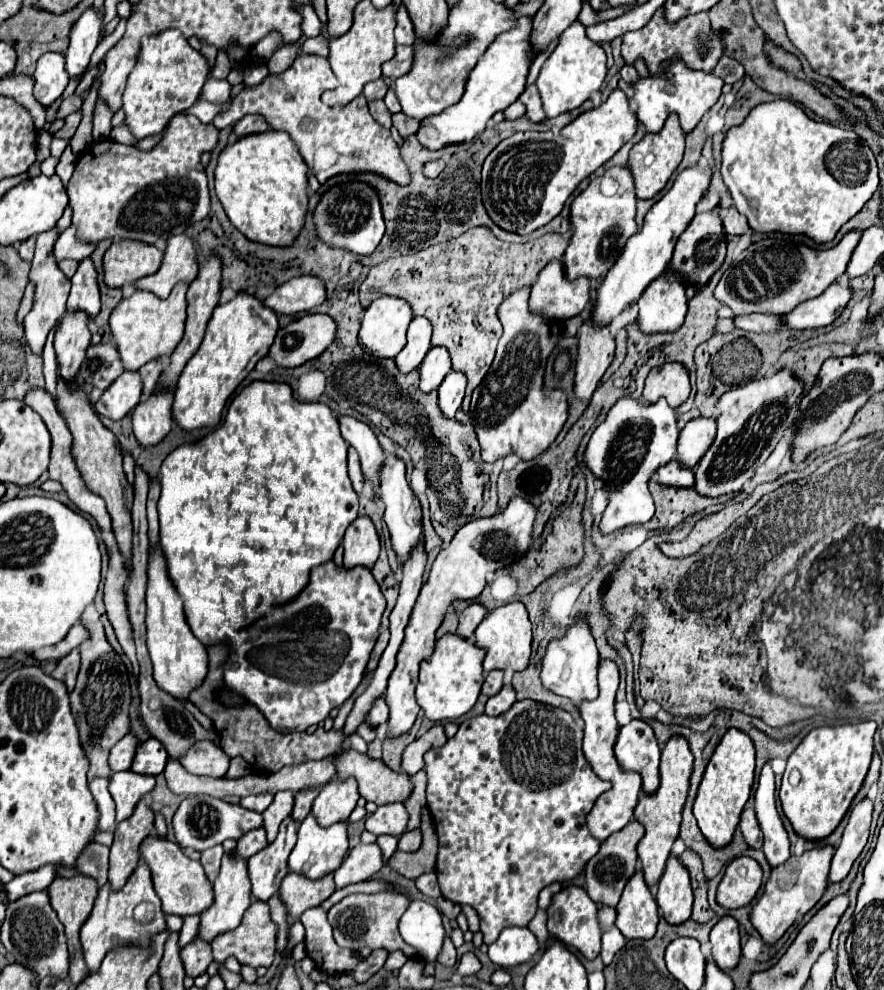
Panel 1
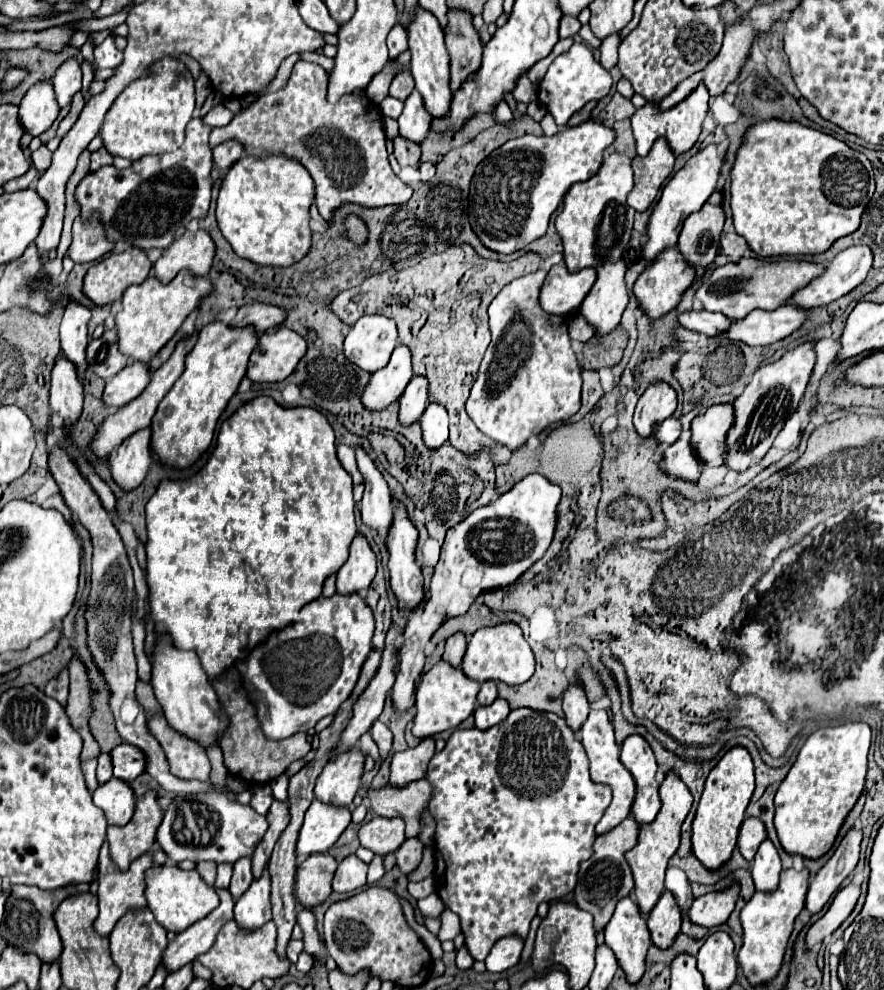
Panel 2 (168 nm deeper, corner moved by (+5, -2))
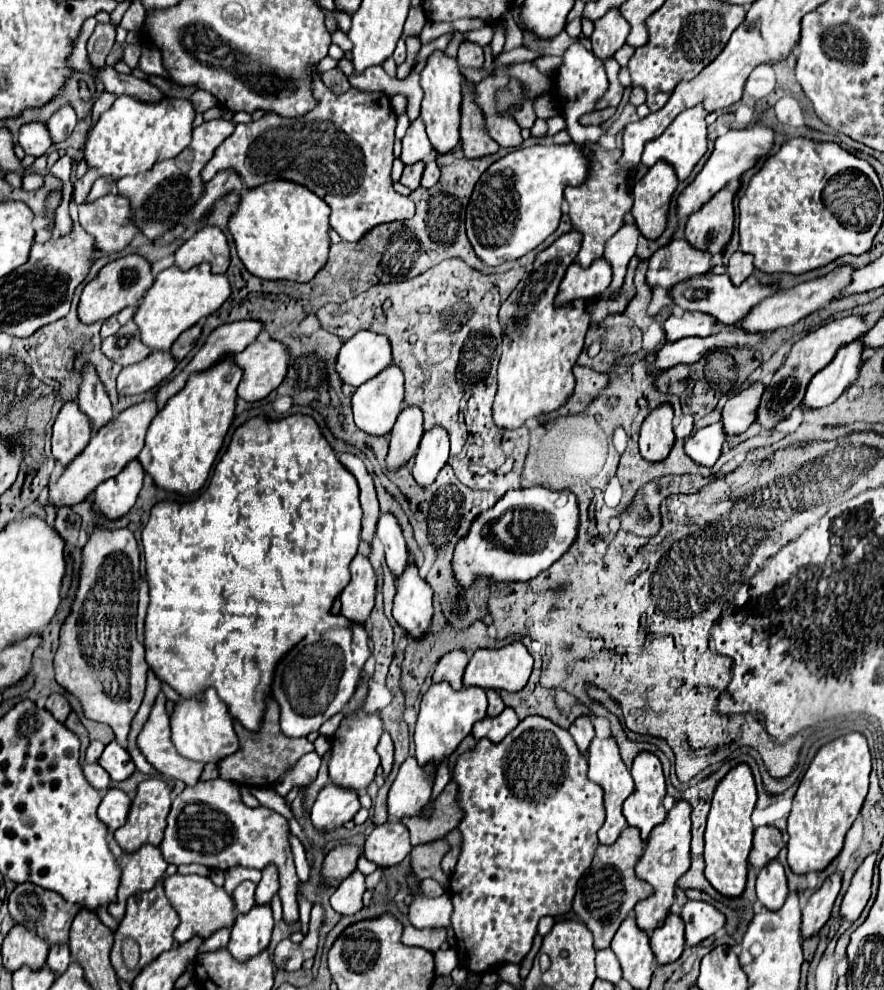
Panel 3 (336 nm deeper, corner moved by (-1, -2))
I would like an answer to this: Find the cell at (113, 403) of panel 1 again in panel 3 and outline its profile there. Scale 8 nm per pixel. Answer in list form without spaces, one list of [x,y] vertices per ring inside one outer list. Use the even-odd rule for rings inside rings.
[[[153,351],[147,359],[139,361],[137,365],[123,367],[117,377],[117,391],[121,395],[145,393],[165,381],[173,373],[175,365],[177,361],[171,351]]]

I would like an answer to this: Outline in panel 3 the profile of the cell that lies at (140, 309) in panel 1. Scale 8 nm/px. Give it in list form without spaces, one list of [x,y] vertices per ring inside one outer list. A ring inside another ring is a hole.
[[[201,263],[189,271],[181,271],[179,267],[163,269],[151,289],[145,293],[139,311],[133,321],[141,329],[141,341],[151,349],[167,351],[177,341],[177,337],[193,327],[199,319],[215,313],[231,295],[231,287],[225,275],[213,275],[209,263]]]

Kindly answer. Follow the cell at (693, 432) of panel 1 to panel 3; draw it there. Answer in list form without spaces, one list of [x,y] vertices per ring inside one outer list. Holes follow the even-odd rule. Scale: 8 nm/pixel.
[[[761,381],[753,383],[751,387],[743,389],[741,393],[733,395],[725,407],[723,407],[723,423],[729,431],[729,437],[747,431],[747,427],[757,419],[757,407],[761,401],[761,395],[765,391],[765,385]]]

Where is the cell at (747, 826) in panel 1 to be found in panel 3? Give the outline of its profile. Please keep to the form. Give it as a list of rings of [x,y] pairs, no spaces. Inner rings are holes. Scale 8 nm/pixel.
[[[759,827],[753,837],[753,849],[749,853],[749,865],[751,867],[765,867],[771,863],[783,847],[781,831],[777,827]]]

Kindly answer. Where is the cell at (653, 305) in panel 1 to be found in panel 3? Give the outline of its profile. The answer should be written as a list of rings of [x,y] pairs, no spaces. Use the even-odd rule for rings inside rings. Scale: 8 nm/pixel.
[[[673,239],[667,247],[653,253],[647,263],[647,283],[669,289],[681,279],[703,275],[711,269],[711,255],[689,245],[685,239]]]

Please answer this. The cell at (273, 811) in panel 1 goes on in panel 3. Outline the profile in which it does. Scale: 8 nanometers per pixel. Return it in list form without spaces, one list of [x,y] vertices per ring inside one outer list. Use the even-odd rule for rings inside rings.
[[[273,865],[265,867],[263,871],[263,879],[261,883],[257,885],[257,891],[255,891],[255,903],[257,905],[271,905],[275,893],[279,889],[279,883],[277,883],[277,869]]]

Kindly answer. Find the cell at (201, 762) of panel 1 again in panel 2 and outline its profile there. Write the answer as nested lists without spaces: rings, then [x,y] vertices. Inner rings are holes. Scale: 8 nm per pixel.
[[[163,715],[151,717],[147,725],[149,725],[149,731],[155,735],[155,739],[161,743],[173,775],[181,779],[199,779],[199,781],[209,779],[211,763],[207,759],[205,747],[175,731],[165,721]]]

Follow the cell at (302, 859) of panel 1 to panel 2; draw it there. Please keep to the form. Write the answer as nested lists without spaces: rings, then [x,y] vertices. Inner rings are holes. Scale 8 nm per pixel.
[[[313,801],[305,813],[303,827],[297,839],[297,857],[305,859],[315,853],[327,853],[341,833],[351,823],[351,811],[347,807],[331,807],[321,801]]]

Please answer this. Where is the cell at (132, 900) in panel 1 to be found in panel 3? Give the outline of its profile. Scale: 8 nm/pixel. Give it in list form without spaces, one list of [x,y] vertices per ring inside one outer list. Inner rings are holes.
[[[109,837],[109,849],[121,867],[121,885],[117,891],[117,903],[109,905],[109,913],[121,921],[125,915],[125,901],[137,891],[153,889],[163,877],[167,863],[155,845],[141,845],[135,853],[125,853],[113,837]]]

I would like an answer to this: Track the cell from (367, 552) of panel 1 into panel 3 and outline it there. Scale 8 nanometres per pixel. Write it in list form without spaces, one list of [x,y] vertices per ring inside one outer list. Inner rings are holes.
[[[361,553],[351,563],[351,581],[341,593],[341,615],[351,623],[365,625],[375,601],[375,571]]]

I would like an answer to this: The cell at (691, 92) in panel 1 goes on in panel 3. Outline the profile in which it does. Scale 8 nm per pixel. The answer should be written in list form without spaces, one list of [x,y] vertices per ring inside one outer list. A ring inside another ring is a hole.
[[[693,107],[677,115],[677,119],[665,129],[665,133],[645,145],[641,163],[647,167],[653,167],[657,161],[665,161],[675,169],[675,175],[679,181],[685,181],[693,167],[699,163],[699,159],[707,153],[707,123],[705,123],[705,111],[703,107]]]

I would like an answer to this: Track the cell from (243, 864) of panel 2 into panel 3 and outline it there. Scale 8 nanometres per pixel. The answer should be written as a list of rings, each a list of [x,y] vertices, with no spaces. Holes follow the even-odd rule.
[[[243,881],[241,885],[237,885],[233,891],[233,899],[235,899],[237,913],[251,911],[255,907],[255,883]]]

